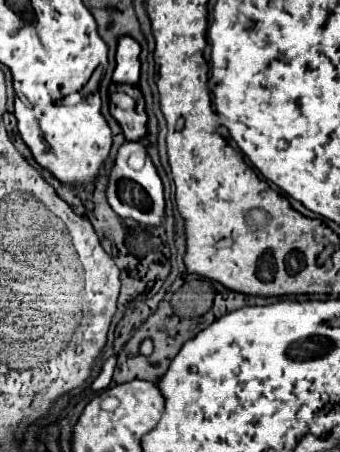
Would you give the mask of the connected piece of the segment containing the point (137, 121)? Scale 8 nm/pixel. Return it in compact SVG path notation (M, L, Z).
M127 86L127 88L123 88L123 92L133 98L135 106L129 108L129 110L123 110L123 108L111 104L109 110L111 110L113 118L119 122L125 138L127 138L127 140L139 140L139 138L145 136L145 132L147 132L145 100L143 100L143 94L141 94L141 90L139 90L137 86Z

